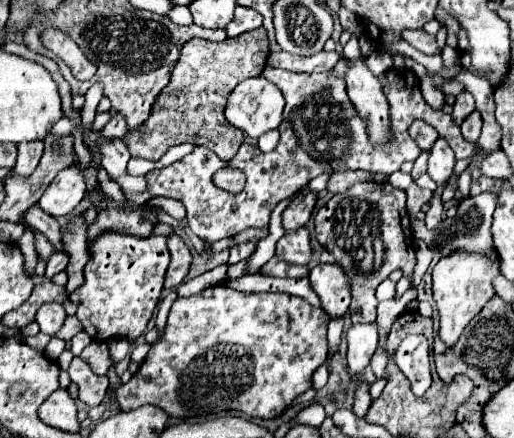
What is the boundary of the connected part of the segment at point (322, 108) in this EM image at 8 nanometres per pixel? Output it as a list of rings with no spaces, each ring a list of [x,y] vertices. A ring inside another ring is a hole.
[[[271,69],[265,73],[265,77],[281,89],[287,101],[283,121],[279,125],[281,139],[270,153],[262,153],[258,147],[243,143],[235,157],[229,161],[229,167],[243,171],[247,177],[245,189],[241,193],[219,193],[219,187],[213,183],[213,175],[219,171],[219,157],[207,147],[197,147],[181,161],[175,161],[165,169],[151,171],[149,193],[125,197],[137,205],[143,205],[157,195],[181,201],[187,207],[187,223],[191,231],[201,239],[213,243],[231,237],[247,227],[267,227],[271,211],[277,207],[277,203],[291,197],[295,191],[299,191],[321,173],[341,169],[367,169],[373,173],[391,175],[399,171],[405,161],[415,161],[419,157],[419,145],[409,137],[407,131],[415,119],[423,119],[431,127],[441,131],[441,137],[449,141],[457,159],[469,159],[475,151],[475,143],[465,141],[465,137],[461,135],[461,127],[453,121],[451,115],[427,105],[419,91],[417,79],[411,75],[399,77],[397,73],[383,73],[383,89],[391,105],[391,123],[395,131],[395,139],[383,147],[373,147],[369,143],[365,125],[347,97],[345,83],[339,83],[339,79],[333,77],[331,71],[293,73],[285,69]]]

